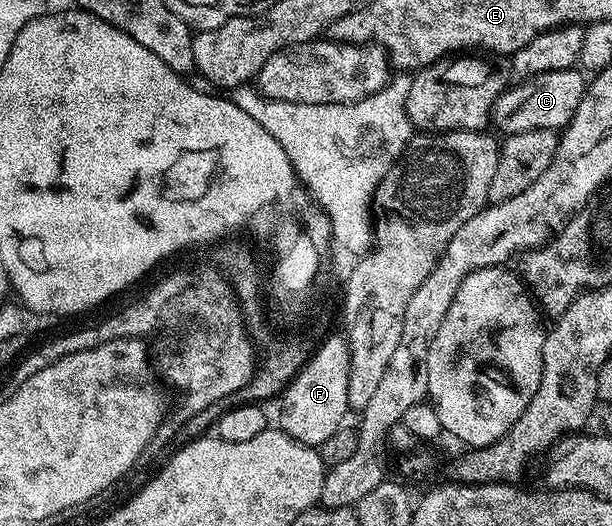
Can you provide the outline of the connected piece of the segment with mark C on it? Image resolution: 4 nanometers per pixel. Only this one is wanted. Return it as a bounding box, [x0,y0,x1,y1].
[491,68,588,134]

